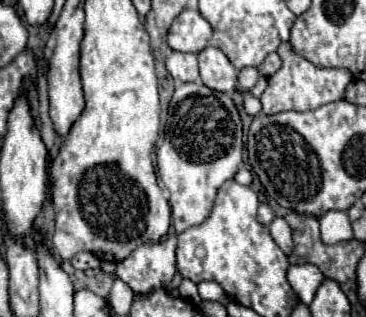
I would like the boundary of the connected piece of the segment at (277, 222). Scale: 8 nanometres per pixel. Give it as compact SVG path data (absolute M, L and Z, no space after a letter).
M275 218L269 226L269 232L273 236L273 240L277 242L277 246L289 256L293 252L293 238L291 238L291 228L283 218Z

